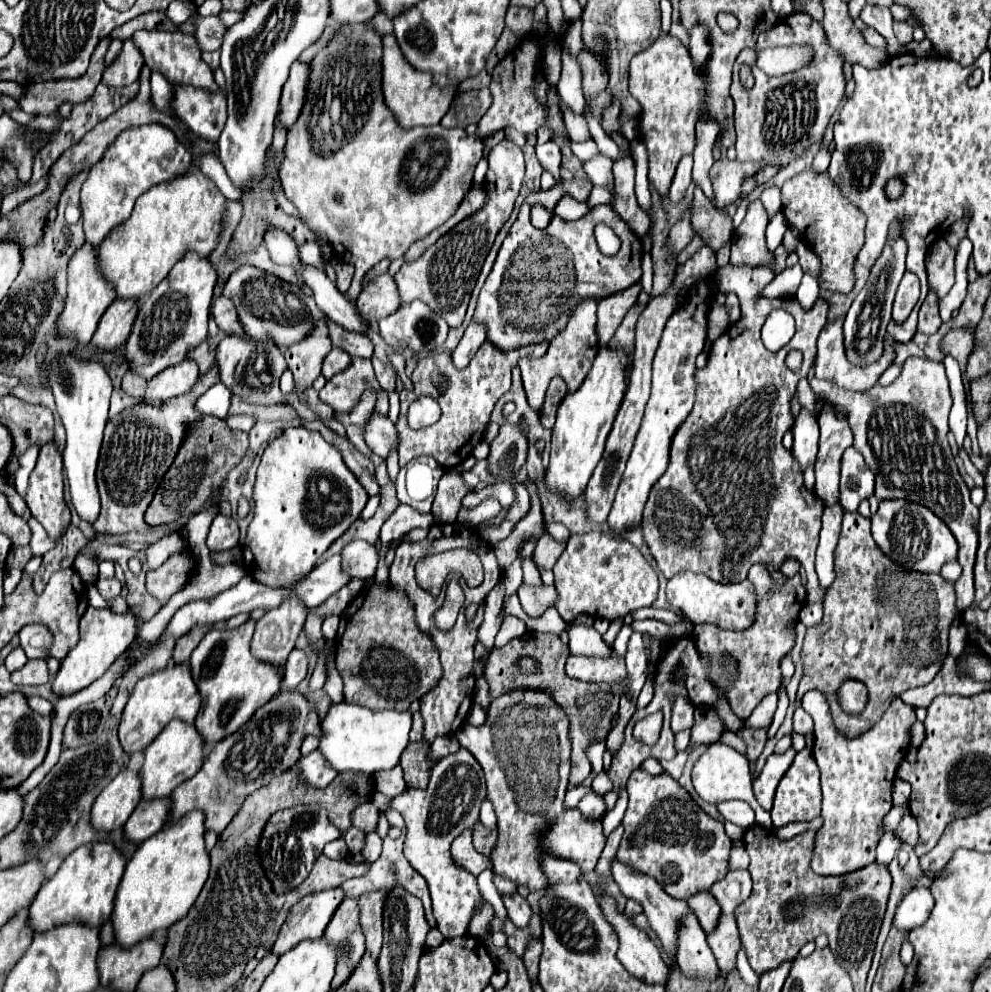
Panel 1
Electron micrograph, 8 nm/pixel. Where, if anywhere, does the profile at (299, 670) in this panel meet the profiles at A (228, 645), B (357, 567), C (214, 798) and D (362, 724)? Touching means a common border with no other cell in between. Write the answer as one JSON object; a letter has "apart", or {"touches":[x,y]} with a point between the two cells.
{"A":{"touches":[282,677]},"B":"apart","C":{"touches":[288,688]},"D":"apart"}

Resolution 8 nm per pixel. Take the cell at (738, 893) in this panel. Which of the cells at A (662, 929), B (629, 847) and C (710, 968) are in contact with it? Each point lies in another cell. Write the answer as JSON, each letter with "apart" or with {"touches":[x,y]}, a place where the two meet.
{"A":"apart","B":{"touches":[720,880]},"C":"apart"}

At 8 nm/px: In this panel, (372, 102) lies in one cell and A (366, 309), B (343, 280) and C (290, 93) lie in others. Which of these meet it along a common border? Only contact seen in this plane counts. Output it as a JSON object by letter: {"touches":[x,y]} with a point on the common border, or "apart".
{"A":{"touches":[358,296]},"B":{"touches":[353,273]},"C":{"touches":[305,96]}}

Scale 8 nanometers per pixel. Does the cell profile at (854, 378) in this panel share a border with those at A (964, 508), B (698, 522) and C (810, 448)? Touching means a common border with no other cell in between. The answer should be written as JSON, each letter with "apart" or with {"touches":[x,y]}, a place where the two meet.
{"A":{"touches":[843,387]},"B":{"touches":[816,342]},"C":"apart"}

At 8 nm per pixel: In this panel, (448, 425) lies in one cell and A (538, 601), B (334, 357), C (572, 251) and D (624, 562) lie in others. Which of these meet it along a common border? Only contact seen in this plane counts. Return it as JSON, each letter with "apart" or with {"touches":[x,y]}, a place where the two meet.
{"A":"apart","B":"apart","C":{"touches":[514,348]},"D":"apart"}

